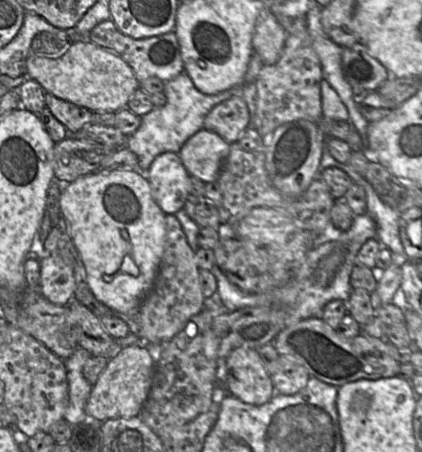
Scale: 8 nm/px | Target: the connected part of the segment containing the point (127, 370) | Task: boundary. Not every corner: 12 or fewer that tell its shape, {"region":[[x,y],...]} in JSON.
{"region":[[162,346],[109,359],[85,406],[104,422],[139,417]]}

